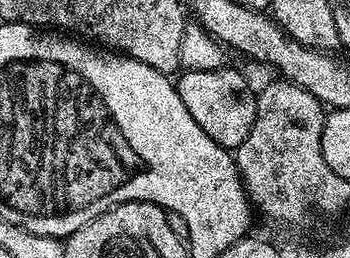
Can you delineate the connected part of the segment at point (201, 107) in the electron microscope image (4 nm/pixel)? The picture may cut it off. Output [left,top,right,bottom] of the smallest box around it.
[176,65,258,149]

